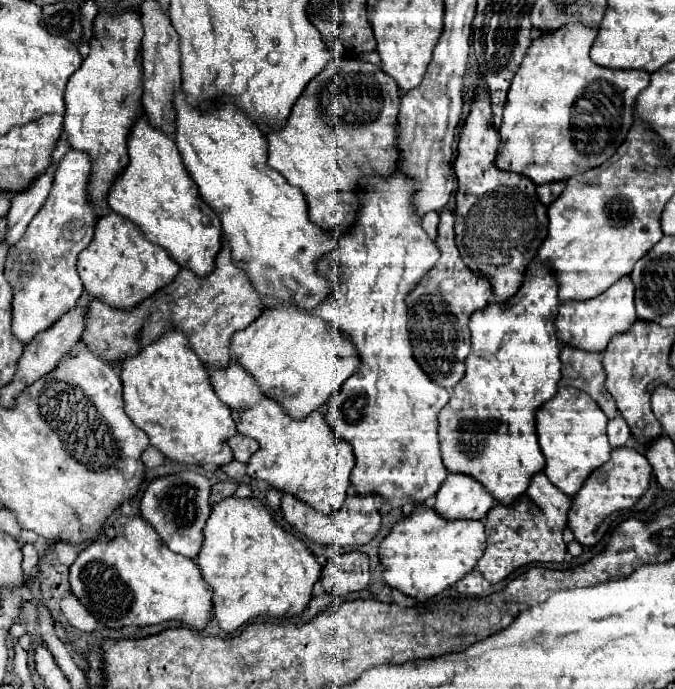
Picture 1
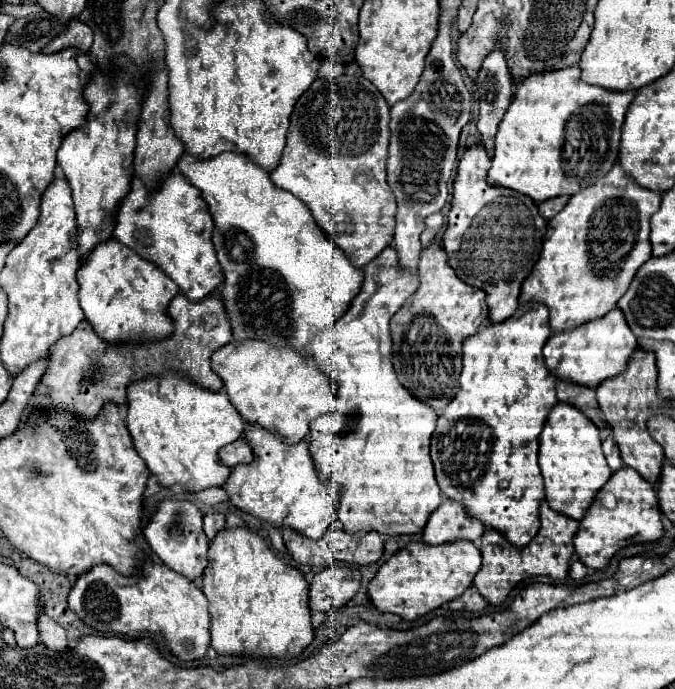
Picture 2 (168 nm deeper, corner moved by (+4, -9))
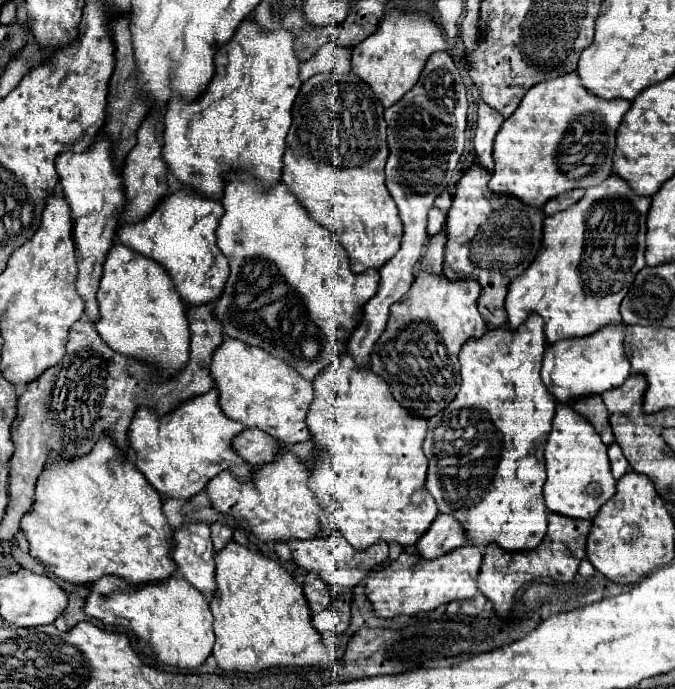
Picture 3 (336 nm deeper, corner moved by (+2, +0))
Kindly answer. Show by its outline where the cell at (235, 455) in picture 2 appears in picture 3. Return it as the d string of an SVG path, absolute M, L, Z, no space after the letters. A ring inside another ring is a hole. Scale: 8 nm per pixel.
M257 428L243 430L233 440L233 448L251 466L269 464L279 454L279 442L275 438L271 438L269 434L265 434L263 430L257 430Z

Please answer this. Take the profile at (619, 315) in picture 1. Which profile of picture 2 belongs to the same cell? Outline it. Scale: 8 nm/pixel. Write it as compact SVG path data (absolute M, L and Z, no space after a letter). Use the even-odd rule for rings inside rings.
M617 305L599 319L587 321L567 331L553 333L543 347L543 357L549 371L555 377L569 379L573 383L581 383L587 387L595 387L603 379L625 371L625 365L631 353L635 351L635 347L637 347L637 337L633 335L633 331L629 331L625 315Z

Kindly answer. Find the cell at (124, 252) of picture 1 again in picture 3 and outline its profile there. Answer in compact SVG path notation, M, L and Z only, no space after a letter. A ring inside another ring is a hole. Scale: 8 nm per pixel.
M119 242L113 244L103 266L97 302L101 318L95 328L111 350L147 362L159 370L159 378L163 376L163 380L183 370L189 356L187 306L181 302L171 278L155 260L143 258Z

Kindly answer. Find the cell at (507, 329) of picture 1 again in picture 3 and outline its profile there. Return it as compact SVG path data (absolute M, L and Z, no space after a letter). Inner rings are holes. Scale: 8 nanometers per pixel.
M531 314L515 332L507 328L491 330L479 342L467 342L459 352L461 388L449 406L429 420L423 452L429 460L425 488L435 498L439 512L455 516L473 546L497 544L509 552L533 550L547 534L547 506L543 500L545 484L545 442L551 432L555 402L547 394L539 376L545 352L543 318Z

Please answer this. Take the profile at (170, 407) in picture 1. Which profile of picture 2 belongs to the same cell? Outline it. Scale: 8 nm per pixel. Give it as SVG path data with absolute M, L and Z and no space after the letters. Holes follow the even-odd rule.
M171 371L159 377L143 377L139 381L133 381L127 387L127 407L127 429L131 433L133 445L147 463L149 471L159 479L159 485L171 487L177 483L187 491L201 491L213 485L223 485L227 481L229 467L221 463L217 451L223 445L237 441L245 427L245 421L231 405L227 393L203 389L183 373Z

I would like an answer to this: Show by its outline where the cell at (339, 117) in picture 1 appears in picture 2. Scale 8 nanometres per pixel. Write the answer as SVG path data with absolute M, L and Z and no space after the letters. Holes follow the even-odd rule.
M317 77L299 97L291 113L287 147L279 165L269 173L271 181L299 197L311 211L317 225L335 241L335 245L361 269L393 241L395 195L387 185L387 151L389 151L389 103L379 89L365 77Z

